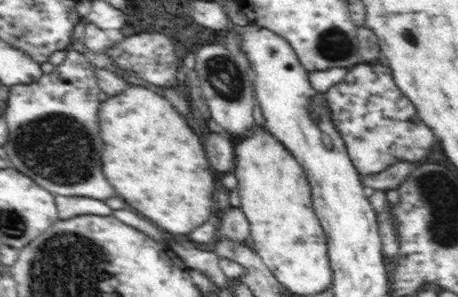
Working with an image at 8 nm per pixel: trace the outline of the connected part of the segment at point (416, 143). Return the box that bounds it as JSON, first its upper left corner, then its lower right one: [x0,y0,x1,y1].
[323,64,436,175]

